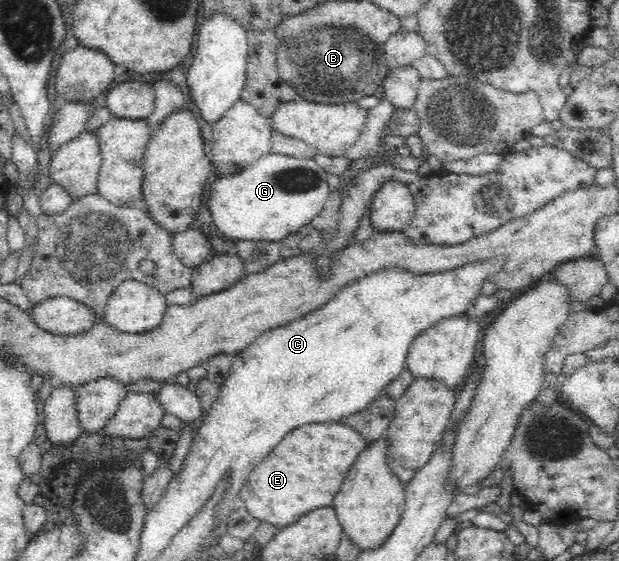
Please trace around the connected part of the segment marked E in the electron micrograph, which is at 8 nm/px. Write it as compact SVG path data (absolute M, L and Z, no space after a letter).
M337 422L297 427L253 469L240 494L241 505L260 523L274 525L279 530L308 511L332 506L347 470L367 446L368 442L357 431Z

